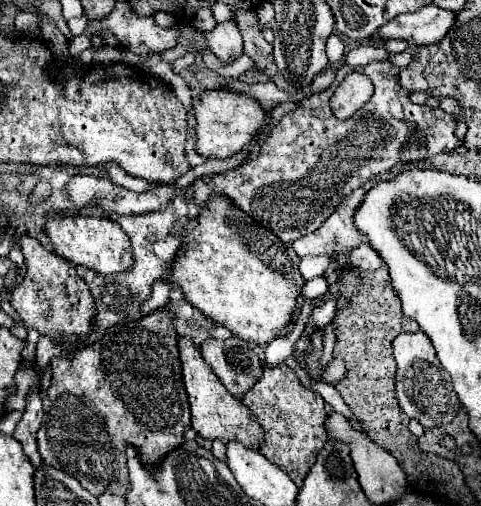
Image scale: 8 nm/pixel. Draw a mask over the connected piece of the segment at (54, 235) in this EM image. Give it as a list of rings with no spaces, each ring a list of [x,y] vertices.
[[[54,214],[54,216],[46,216],[44,234],[46,234],[50,246],[54,248],[54,252],[72,264],[82,264],[100,274],[124,272],[132,266],[130,240],[124,234],[124,230],[110,218]]]

